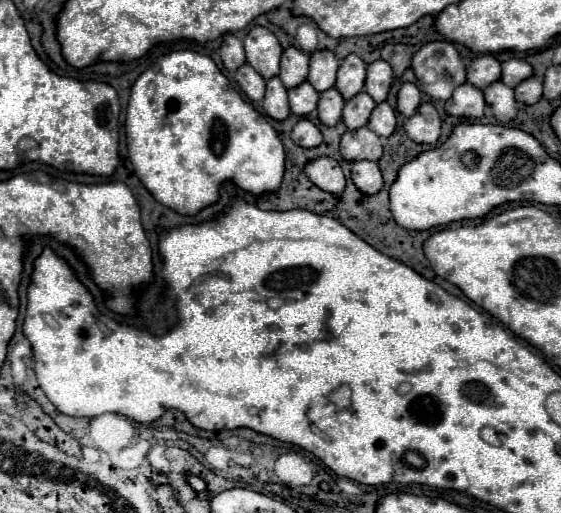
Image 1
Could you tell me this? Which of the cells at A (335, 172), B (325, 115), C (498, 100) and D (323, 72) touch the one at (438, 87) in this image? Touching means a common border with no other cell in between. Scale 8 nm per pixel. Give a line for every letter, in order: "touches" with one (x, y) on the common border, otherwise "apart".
A: apart
B: apart
C: apart
D: apart

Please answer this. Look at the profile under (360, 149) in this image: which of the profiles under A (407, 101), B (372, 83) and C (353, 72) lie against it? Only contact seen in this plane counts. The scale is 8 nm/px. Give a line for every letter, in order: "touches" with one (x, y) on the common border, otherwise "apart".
A: apart
B: apart
C: apart

